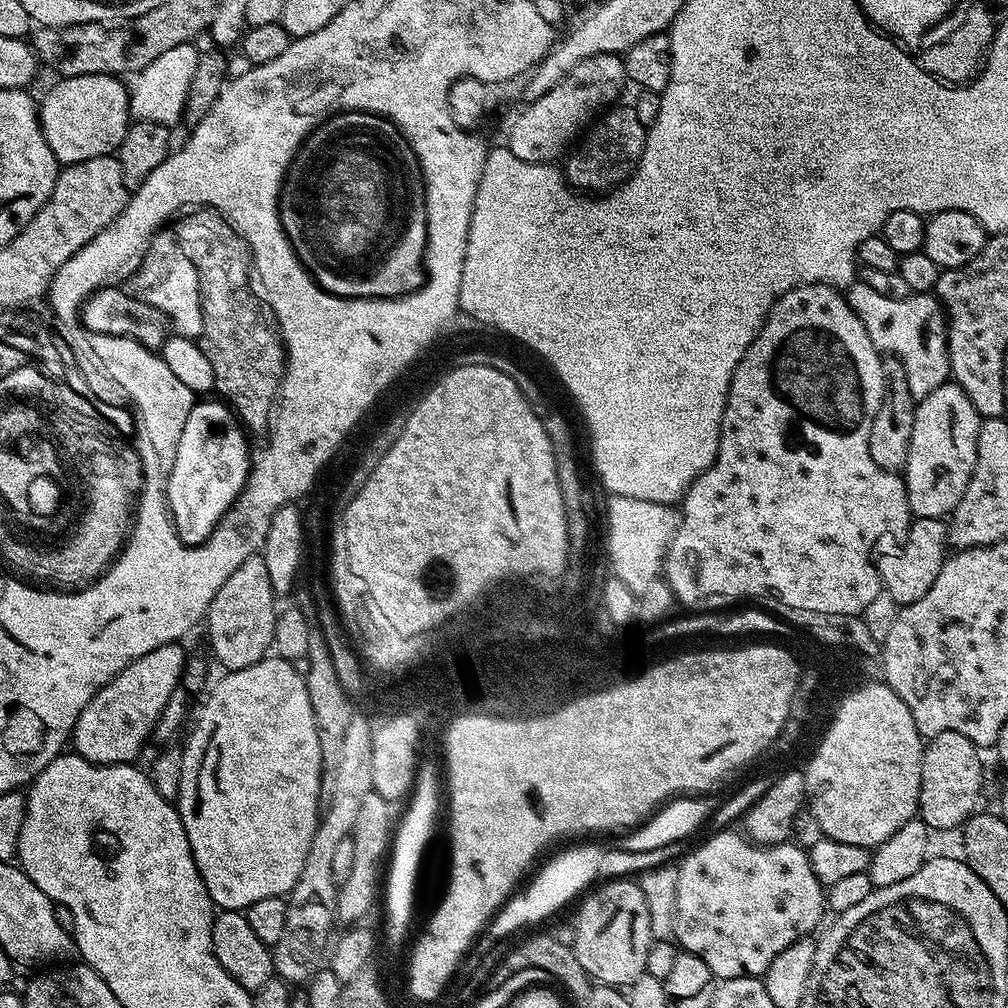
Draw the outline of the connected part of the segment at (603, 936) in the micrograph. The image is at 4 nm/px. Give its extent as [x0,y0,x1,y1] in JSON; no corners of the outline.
[570,879,654,990]

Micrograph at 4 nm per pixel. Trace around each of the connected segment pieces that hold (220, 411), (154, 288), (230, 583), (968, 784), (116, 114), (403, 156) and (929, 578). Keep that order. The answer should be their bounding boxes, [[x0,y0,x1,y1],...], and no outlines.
[[166,403,250,546],[127,256,206,338],[206,554,278,672],[919,732,984,829],[38,74,130,166],[278,110,428,298],[878,516,950,606]]

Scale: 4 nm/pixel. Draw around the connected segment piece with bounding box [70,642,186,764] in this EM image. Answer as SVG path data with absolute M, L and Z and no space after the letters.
M183 643L163 644L150 654L142 654L126 666L108 684L102 685L94 698L78 714L70 744L75 755L92 764L130 764L139 761L140 751L153 739L156 724L166 702L181 687L186 655Z

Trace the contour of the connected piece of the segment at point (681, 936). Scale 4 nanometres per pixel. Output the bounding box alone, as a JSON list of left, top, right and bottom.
[674,830,826,980]

